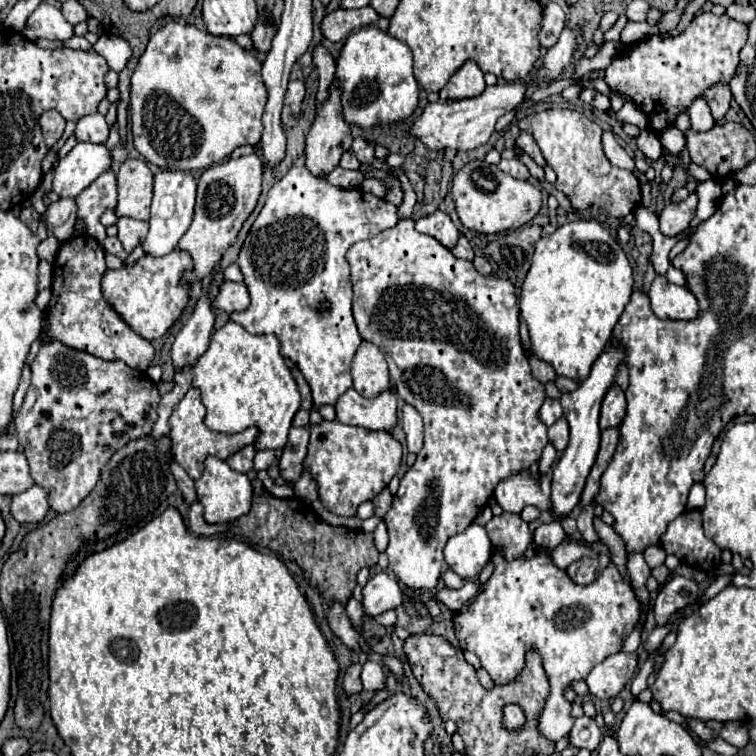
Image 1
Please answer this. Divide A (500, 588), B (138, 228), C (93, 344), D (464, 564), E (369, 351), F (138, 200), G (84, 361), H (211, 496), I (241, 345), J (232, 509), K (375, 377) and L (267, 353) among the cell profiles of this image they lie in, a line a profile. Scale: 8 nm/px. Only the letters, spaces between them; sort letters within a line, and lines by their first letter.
A
B
C
D
E K
F
G
H J
I L

